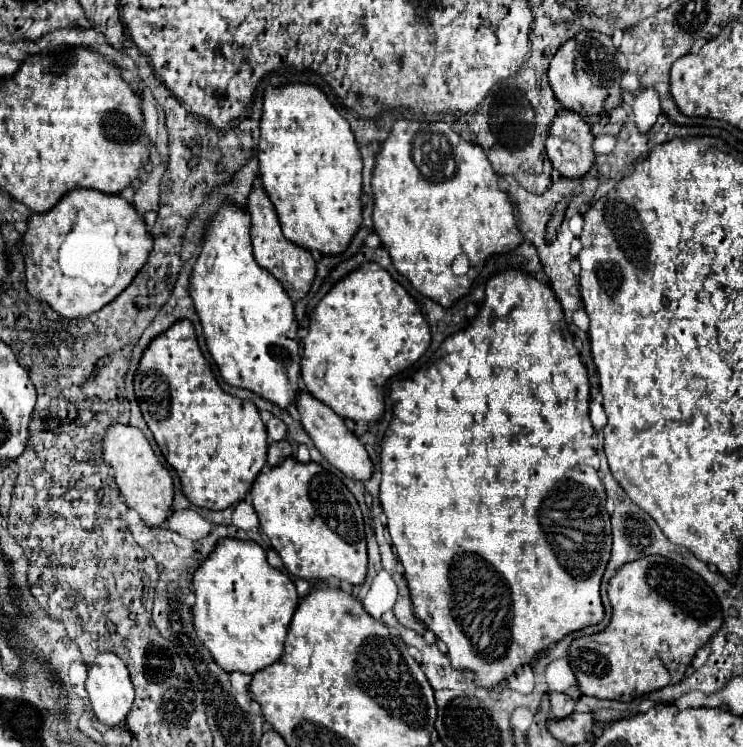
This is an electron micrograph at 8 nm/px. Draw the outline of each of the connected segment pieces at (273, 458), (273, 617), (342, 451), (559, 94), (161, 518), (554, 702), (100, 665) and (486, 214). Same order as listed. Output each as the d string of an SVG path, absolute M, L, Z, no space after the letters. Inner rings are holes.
M277 441L277 443L271 443L269 445L269 453L267 453L269 467L279 465L279 463L283 463L289 457L293 457L293 449L291 449L289 441Z
M221 539L209 559L195 571L195 605L193 605L193 625L199 639L211 651L215 663L227 673L239 671L253 675L267 665L277 663L283 655L283 643L287 637L287 627L291 617L299 605L299 597L295 585L289 575L279 569L269 567L265 551L255 541L239 541L239 539Z
M303 391L303 395L297 401L297 411L299 411L299 419L305 427L305 431L309 433L309 437L313 439L315 447L321 451L321 455L333 465L337 467L345 477L355 479L355 481L367 481L373 475L373 463L369 459L367 449L359 443L359 439L347 429L345 421L333 413L325 403L317 401L315 397L311 397L309 393Z
M581 31L565 45L559 47L549 65L549 85L555 99L569 111L583 117L585 123L595 125L621 105L621 75L623 71L615 65L615 47L611 37L597 31Z
M113 425L105 437L103 459L115 469L115 483L125 497L127 507L135 509L149 527L159 527L165 523L173 505L173 479L159 463L145 435L131 425Z
M553 691L553 693L549 693L549 699L551 699L551 713L555 719L565 719L575 709L575 701L565 693Z
M109 651L97 655L97 659L89 665L85 689L89 693L93 711L101 723L107 723L111 727L125 723L127 713L131 711L131 705L133 705L133 683L129 679L129 671L125 663L117 655L111 655Z
M397 119L389 139L381 145L375 159L373 193L375 233L389 251L395 269L407 277L419 293L441 303L443 307L453 307L461 297L469 295L473 281L491 255L505 255L523 243L523 235L513 215L513 205L507 193L499 189L499 177L495 175L485 151L457 135L449 123ZM457 255L467 255L471 263L469 271L461 277L451 273L451 263Z

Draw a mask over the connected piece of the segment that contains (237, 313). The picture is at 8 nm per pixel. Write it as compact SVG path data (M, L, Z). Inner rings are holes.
M225 203L213 217L191 275L191 297L201 317L207 347L225 383L249 389L283 411L301 393L301 347L293 301L253 257L249 215Z

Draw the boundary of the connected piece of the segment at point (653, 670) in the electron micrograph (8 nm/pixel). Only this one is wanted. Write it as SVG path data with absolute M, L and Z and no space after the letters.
M651 555L639 561L625 563L607 585L607 595L613 607L611 623L605 631L589 637L575 639L569 649L569 663L585 695L597 699L615 699L631 703L655 689L675 685L683 679L685 669L691 665L695 653L711 641L723 625L723 613L717 595L703 581L701 575L661 555Z

